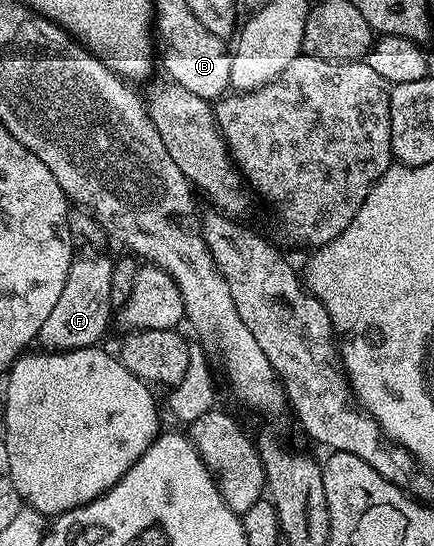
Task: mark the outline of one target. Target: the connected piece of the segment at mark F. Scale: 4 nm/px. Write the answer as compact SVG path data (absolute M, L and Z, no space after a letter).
M101 252L86 253L86 258L74 257L67 272L67 284L55 304L51 316L43 324L39 342L46 351L78 350L88 346L97 346L109 326L109 313L114 313L111 304L111 274L114 259L104 258Z

